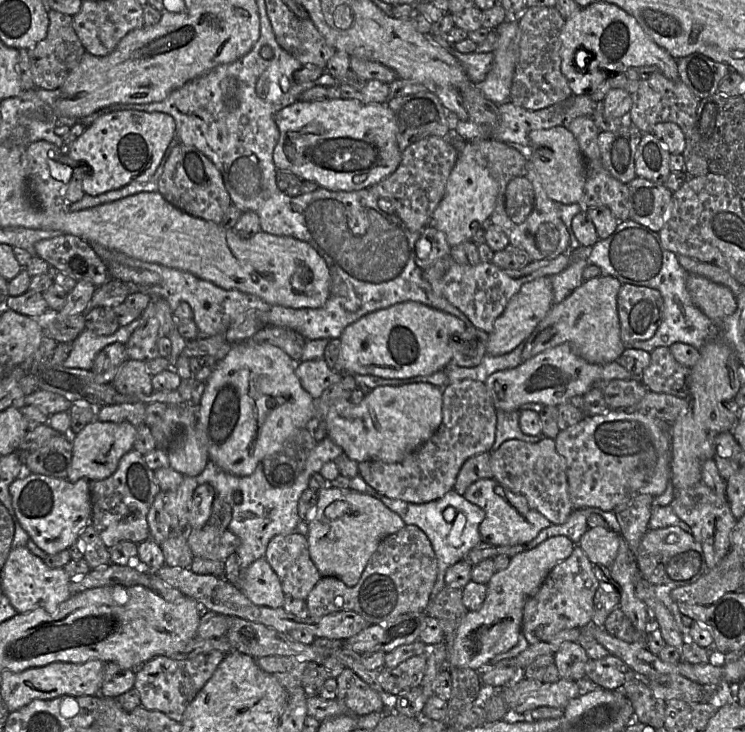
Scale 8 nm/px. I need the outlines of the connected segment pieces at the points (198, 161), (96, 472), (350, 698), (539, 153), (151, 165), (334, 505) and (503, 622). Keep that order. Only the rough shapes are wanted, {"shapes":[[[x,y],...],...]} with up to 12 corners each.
{"shapes":[[[176,145],[158,182],[174,207],[221,223],[232,202],[220,171]],[[96,418],[72,436],[68,480],[103,480],[137,427]],[[351,669],[336,680],[336,699],[351,714],[386,709],[384,693]],[[565,126],[529,133],[529,160],[548,197],[579,203],[585,162]],[[118,110],[69,146],[84,193],[147,182],[176,135],[162,112]],[[328,486],[308,522],[322,577],[359,581],[406,524],[380,500]],[[554,536],[511,557],[467,611],[445,668],[480,675],[513,648],[525,601],[572,554]]]}

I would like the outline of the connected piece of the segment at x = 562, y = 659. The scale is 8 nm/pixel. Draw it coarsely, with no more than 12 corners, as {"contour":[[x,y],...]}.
{"contour":[[577,642],[554,654],[560,678],[582,681],[589,657]]}

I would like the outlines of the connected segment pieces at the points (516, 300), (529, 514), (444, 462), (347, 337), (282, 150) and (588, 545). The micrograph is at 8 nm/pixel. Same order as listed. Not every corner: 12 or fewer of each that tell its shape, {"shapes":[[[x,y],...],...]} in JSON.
{"shapes":[[[550,277],[523,285],[488,334],[487,354],[526,342],[552,306]],[[493,478],[463,496],[484,543],[525,545],[551,522]],[[484,383],[442,389],[442,422],[401,462],[359,462],[374,490],[414,504],[453,489],[491,452]],[[416,301],[341,333],[342,373],[404,379],[452,362],[462,320]],[[298,100],[274,117],[278,171],[331,191],[401,162],[386,103]],[[594,527],[577,545],[593,565],[609,568],[620,534]]]}

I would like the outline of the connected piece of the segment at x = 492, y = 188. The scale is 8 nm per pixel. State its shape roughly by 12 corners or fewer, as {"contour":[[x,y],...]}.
{"contour":[[449,130],[457,161],[432,225],[452,247],[490,223],[498,183]]}

